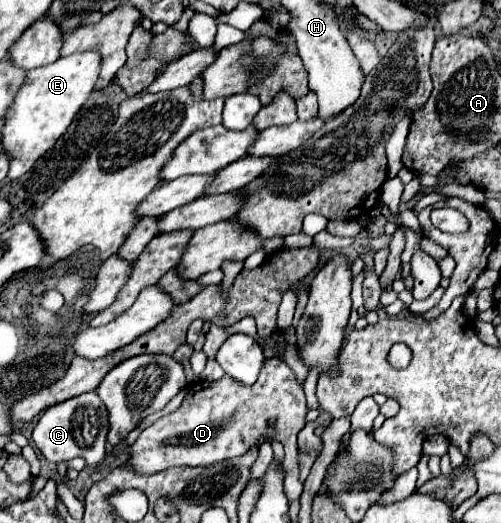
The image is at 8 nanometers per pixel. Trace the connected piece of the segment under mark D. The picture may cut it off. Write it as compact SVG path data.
M273 357L265 361L259 379L249 387L237 385L237 381L227 375L219 381L199 381L191 385L177 411L163 415L141 431L131 447L129 461L139 473L157 473L177 465L207 467L243 455L259 443L259 435L269 435L269 439L283 443L284 491L289 501L295 501L303 491L303 483L299 481L297 433L305 425L305 413L307 403L303 387L285 361Z

